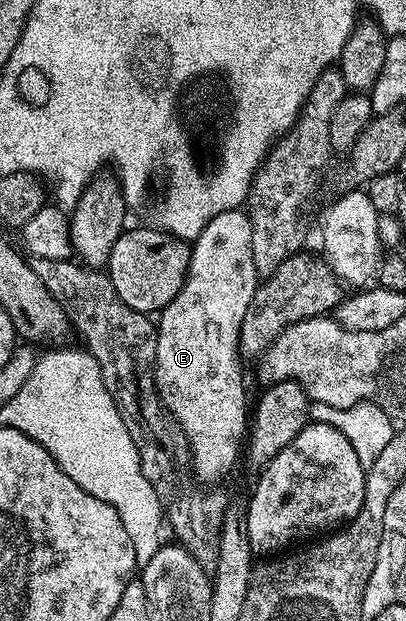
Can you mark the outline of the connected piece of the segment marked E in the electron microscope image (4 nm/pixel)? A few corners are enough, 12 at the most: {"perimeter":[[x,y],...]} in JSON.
{"perimeter":[[244,208],[192,242],[162,309],[157,393],[198,482],[247,437],[243,315],[259,278]]}

